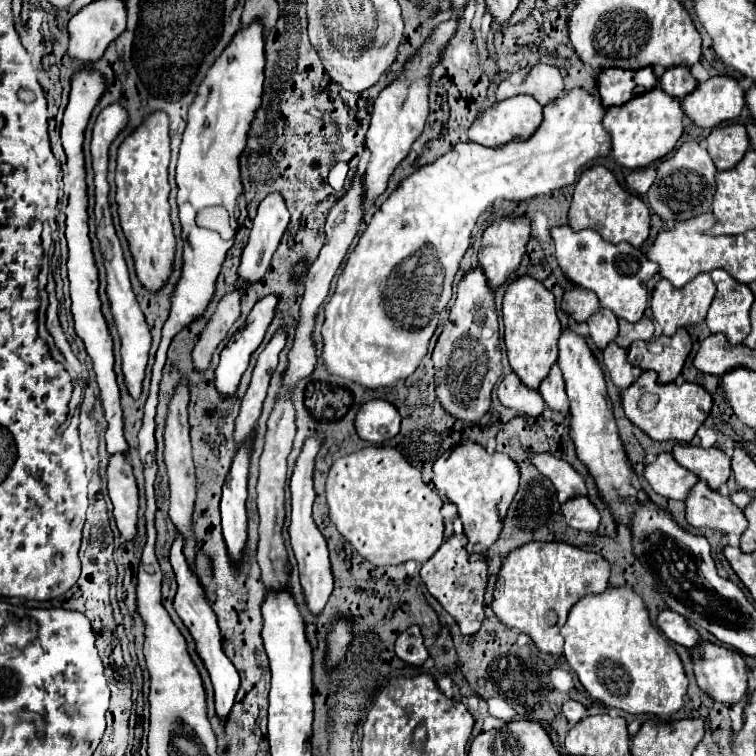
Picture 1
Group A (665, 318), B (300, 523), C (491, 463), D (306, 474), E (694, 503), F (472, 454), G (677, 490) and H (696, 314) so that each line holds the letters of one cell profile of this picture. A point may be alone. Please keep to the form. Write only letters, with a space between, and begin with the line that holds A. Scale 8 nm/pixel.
A H
B D
C F
E
G

